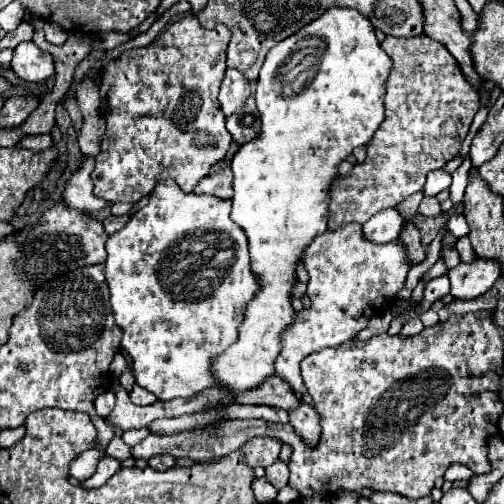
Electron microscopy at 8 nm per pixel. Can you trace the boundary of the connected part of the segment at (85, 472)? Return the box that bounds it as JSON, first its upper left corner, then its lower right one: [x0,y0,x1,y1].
[70,449,106,481]

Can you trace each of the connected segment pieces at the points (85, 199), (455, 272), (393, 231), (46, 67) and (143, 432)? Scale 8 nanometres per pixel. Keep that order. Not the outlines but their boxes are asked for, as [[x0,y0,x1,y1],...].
[[64,155,110,215],[448,259,500,301],[362,209,404,245],[10,43,54,83],[122,427,148,447]]

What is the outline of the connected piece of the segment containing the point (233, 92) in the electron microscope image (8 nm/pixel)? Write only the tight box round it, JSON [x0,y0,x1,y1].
[220,67,250,115]

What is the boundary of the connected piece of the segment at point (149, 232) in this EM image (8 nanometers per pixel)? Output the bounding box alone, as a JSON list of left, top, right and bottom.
[106,179,258,401]

